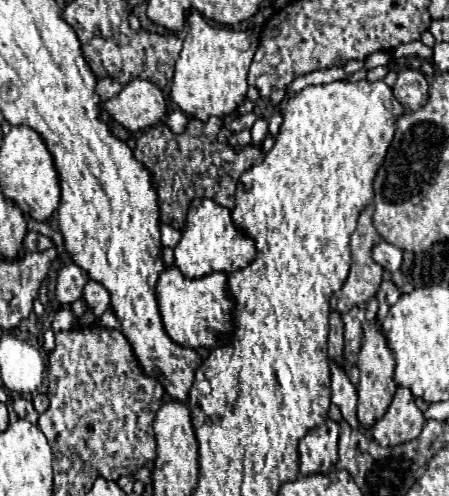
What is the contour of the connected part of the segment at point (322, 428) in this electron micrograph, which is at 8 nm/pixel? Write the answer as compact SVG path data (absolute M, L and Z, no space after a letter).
M326 418L298 444L302 474L326 474L338 460L338 424Z

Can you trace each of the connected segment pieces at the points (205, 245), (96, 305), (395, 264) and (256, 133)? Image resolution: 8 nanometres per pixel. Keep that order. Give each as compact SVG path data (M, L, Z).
M194 198L186 216L182 240L174 248L176 266L186 278L202 278L210 272L236 272L246 268L256 256L256 246L250 236L234 226L230 210L208 198Z
M88 280L82 292L82 300L86 304L88 310L92 310L96 316L102 316L108 306L110 306L110 296L106 292L106 288L94 280Z
M382 240L380 244L376 244L376 246L372 248L372 258L374 258L382 268L386 268L386 270L390 270L390 272L396 272L396 270L400 268L400 264L402 264L402 250Z
M258 118L258 120L254 122L254 126L252 126L250 134L252 134L252 144L260 146L260 144L264 142L266 134L268 134L268 122L266 122L264 118Z

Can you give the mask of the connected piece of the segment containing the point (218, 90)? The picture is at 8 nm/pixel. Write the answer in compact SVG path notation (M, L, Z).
M200 12L188 16L188 36L174 66L170 98L192 118L206 122L210 116L232 114L246 98L248 68L258 48L258 34L250 30L230 30L208 24Z

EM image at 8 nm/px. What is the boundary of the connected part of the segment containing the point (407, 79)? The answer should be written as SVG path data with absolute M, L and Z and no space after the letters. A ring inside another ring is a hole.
M412 68L400 70L392 90L394 90L394 98L406 110L420 110L428 100L428 82L420 70L412 70Z

